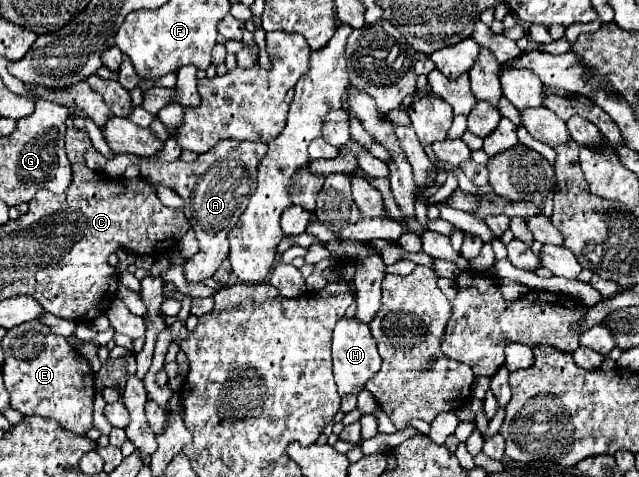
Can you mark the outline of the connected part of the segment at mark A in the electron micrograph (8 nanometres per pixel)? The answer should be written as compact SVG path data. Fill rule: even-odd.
M225 139L209 149L209 153L201 153L193 163L183 163L179 159L165 165L139 163L141 177L175 189L185 201L185 217L195 229L201 247L199 253L195 253L185 263L185 279L189 283L203 283L205 279L213 277L221 261L227 257L227 233L245 211L247 193L257 187L257 165L265 153L267 143Z

